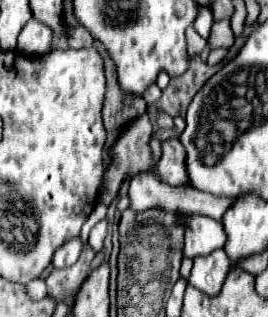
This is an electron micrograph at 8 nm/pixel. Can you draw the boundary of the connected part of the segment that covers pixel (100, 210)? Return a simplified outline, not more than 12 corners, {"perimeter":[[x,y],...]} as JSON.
{"perimeter":[[95,205],[81,229],[80,238],[87,243],[90,231],[106,217],[108,206]]}

